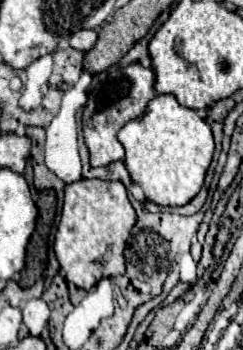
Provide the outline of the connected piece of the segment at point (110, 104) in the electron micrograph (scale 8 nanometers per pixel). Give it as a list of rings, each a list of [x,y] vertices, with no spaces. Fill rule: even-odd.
[[[132,63],[128,67],[110,67],[104,81],[100,81],[90,93],[88,93],[88,105],[84,107],[84,141],[90,151],[90,165],[102,167],[110,165],[114,161],[124,159],[124,147],[118,141],[118,131],[124,127],[124,123],[140,117],[146,109],[146,105],[156,97],[154,89],[154,73],[152,69],[142,67],[140,63]]]

